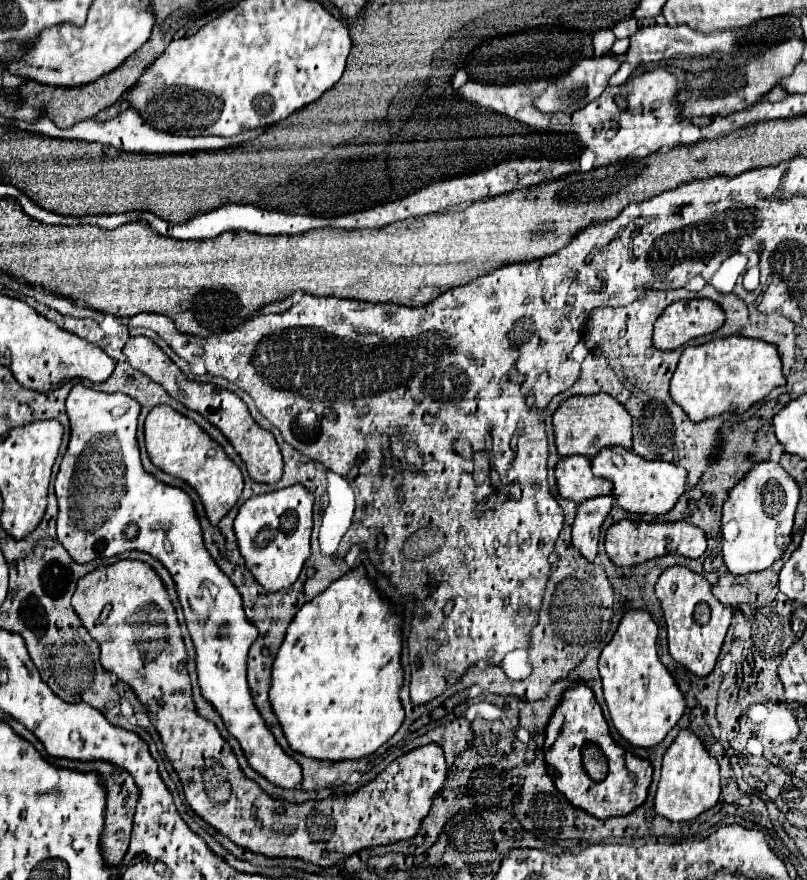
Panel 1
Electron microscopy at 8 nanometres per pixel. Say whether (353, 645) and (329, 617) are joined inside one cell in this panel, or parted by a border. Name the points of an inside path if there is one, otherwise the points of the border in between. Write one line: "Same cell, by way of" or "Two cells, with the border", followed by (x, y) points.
Same cell, by way of (353, 640), (350, 625)

